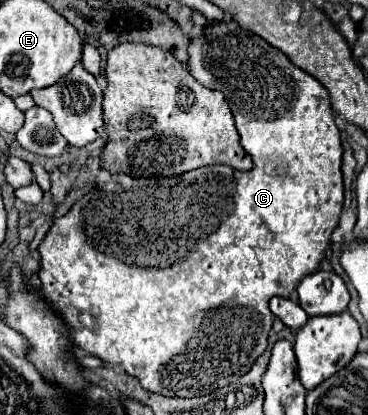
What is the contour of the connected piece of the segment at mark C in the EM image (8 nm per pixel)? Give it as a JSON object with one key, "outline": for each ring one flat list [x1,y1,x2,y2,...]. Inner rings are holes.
{"outline":[[227,16,223,24,209,26,205,30,205,36,191,40,189,66,191,66,191,74,203,86,223,92,235,116,240,144,252,157,253,168,249,172,239,172,233,170,231,166,205,166,177,178,153,178,153,180,133,180,131,176,113,176,99,192,97,190,87,192,75,202,75,206,65,216,57,218,39,246,41,252,39,292,43,294,43,300,51,304,55,312,59,312,63,324,67,324,71,344,101,358,105,364,123,368,129,376,137,378,145,390,163,396,179,396,179,398,203,396,217,388,237,382,265,352,267,334,273,324,269,300,273,296,293,296,301,278,319,270,325,258,325,250,331,246,331,234,339,226,339,214,343,210,343,192,345,192,343,172,341,172,341,156,343,156,341,134,333,118,327,90,323,88,323,84,319,84,319,80,295,68,295,64,291,64,291,60,287,60,283,52,271,48,259,36,239,28,239,24,231,20,231,16]]}

